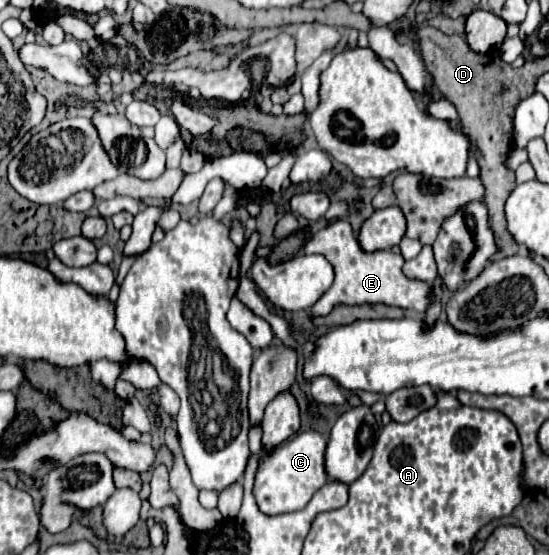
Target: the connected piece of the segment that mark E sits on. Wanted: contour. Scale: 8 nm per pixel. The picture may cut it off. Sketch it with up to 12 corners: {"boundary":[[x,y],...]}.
{"boundary":[[351,224],[305,242],[335,282],[311,308],[387,304],[425,314],[433,286],[403,274],[403,256],[363,252]]}

